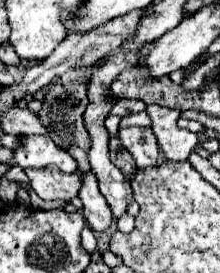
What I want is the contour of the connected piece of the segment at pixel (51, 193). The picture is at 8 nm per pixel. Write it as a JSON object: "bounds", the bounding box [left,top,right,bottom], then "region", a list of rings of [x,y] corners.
{"bounds":[26,167,82,201],"region":[[[40,167],[40,169],[26,169],[26,175],[30,179],[30,187],[46,201],[62,199],[70,201],[78,195],[82,181],[78,173],[62,173],[58,167]]]}

